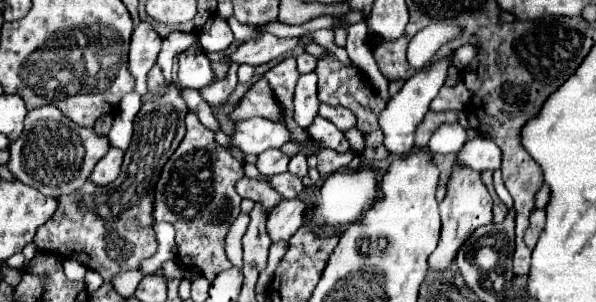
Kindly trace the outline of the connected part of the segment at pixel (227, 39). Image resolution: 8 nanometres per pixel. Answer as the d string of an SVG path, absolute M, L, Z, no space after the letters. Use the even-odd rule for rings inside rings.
M212 16L212 20L208 20L208 24L204 24L204 28L198 34L198 42L206 52L224 50L230 46L232 40L234 34L230 26L224 24L224 20L220 20L220 16Z

